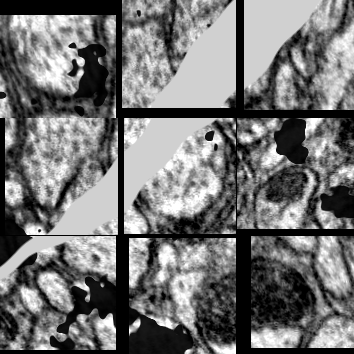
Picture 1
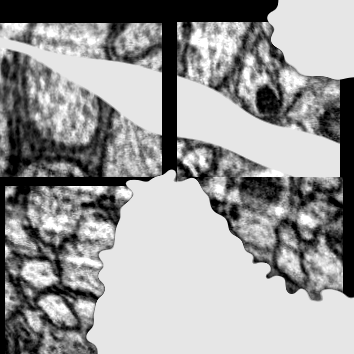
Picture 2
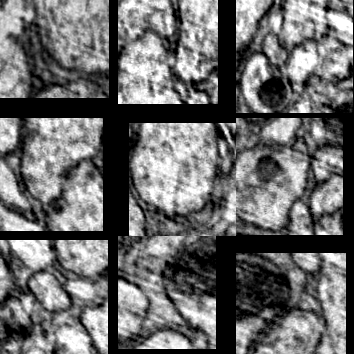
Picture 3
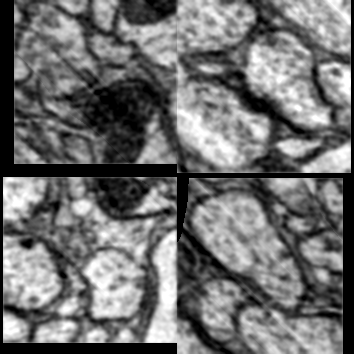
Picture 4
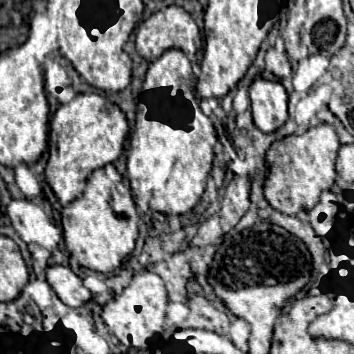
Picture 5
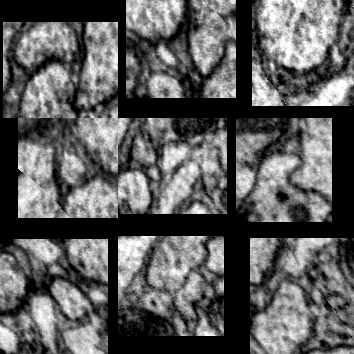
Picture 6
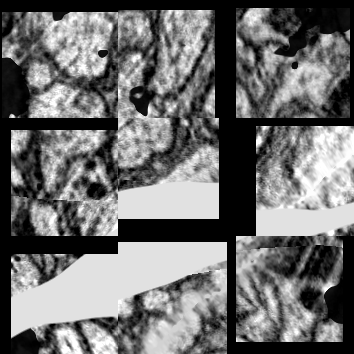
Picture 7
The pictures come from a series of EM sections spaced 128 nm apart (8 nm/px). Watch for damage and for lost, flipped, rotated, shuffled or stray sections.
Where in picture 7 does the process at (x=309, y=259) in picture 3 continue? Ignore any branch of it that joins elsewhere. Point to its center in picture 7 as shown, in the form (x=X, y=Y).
(x=340, y=198)

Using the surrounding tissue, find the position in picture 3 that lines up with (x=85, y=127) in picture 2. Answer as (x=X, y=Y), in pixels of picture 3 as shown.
(x=100, y=57)

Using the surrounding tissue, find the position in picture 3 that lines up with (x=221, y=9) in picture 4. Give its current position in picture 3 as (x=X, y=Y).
(x=99, y=34)

